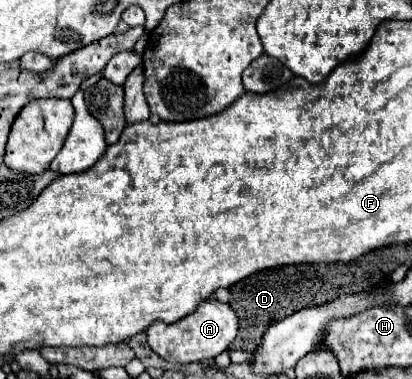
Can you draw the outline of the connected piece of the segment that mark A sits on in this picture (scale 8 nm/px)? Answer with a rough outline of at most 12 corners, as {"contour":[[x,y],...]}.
{"contour":[[206,299],[176,323],[156,321],[148,345],[170,363],[204,363],[238,333],[230,305]]}

